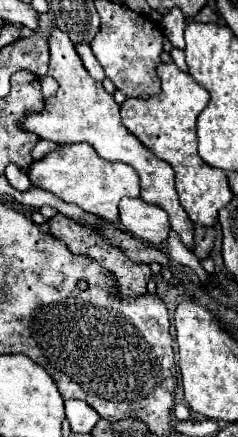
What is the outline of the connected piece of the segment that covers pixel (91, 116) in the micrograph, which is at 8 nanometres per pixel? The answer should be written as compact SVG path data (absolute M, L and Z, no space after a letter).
M58 28L52 30L48 36L48 48L50 48L50 68L48 76L52 76L58 82L58 92L46 100L42 112L30 112L20 122L20 128L26 132L36 134L38 138L68 144L68 142L88 142L96 154L108 162L124 162L132 166L140 176L140 198L160 206L168 212L172 230L176 230L182 238L182 242L192 248L194 242L194 224L190 222L188 214L178 202L178 194L174 188L174 170L168 162L158 160L120 120L120 106L114 102L112 94L108 94L102 86L102 82L92 80L92 76L86 72L74 44L70 38L60 32Z

